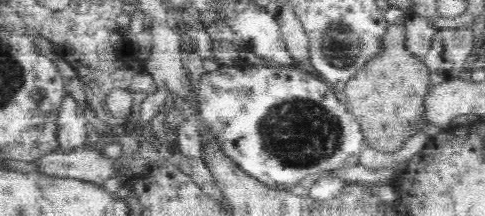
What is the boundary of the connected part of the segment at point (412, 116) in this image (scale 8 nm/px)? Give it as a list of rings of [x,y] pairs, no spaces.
[[[391,24],[384,37],[382,53],[373,57],[346,82],[342,98],[360,126],[365,146],[382,153],[396,153],[404,147],[406,139],[416,133],[432,136],[441,132],[426,116],[425,97],[431,85],[428,68],[422,58],[408,54],[405,49],[403,24]]]

